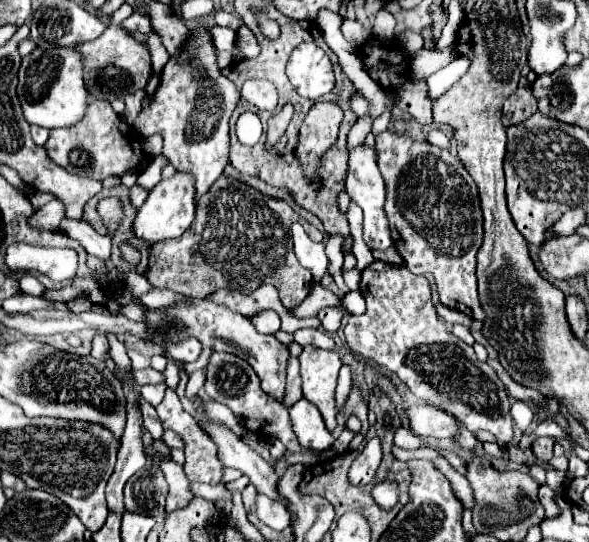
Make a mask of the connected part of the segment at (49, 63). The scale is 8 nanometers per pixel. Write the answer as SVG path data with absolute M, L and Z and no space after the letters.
M37 48L23 58L19 68L17 96L23 108L23 116L29 124L43 126L47 130L77 124L89 102L89 92L83 84L83 60L69 48Z

